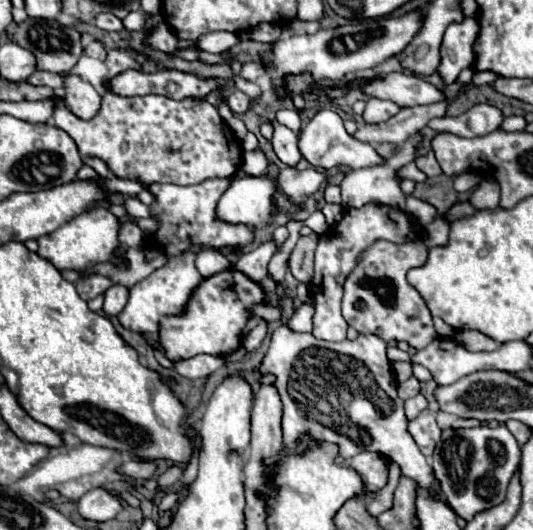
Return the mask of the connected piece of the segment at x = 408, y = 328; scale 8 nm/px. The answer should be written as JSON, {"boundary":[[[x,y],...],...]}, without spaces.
{"boundary":[[[420,238],[406,244],[392,244],[386,240],[374,242],[362,254],[358,266],[350,272],[344,284],[342,316],[348,326],[356,328],[360,334],[376,334],[384,342],[404,340],[414,350],[422,350],[438,338],[422,296],[406,282],[406,272],[414,266],[422,266],[426,256],[426,244]]]}

